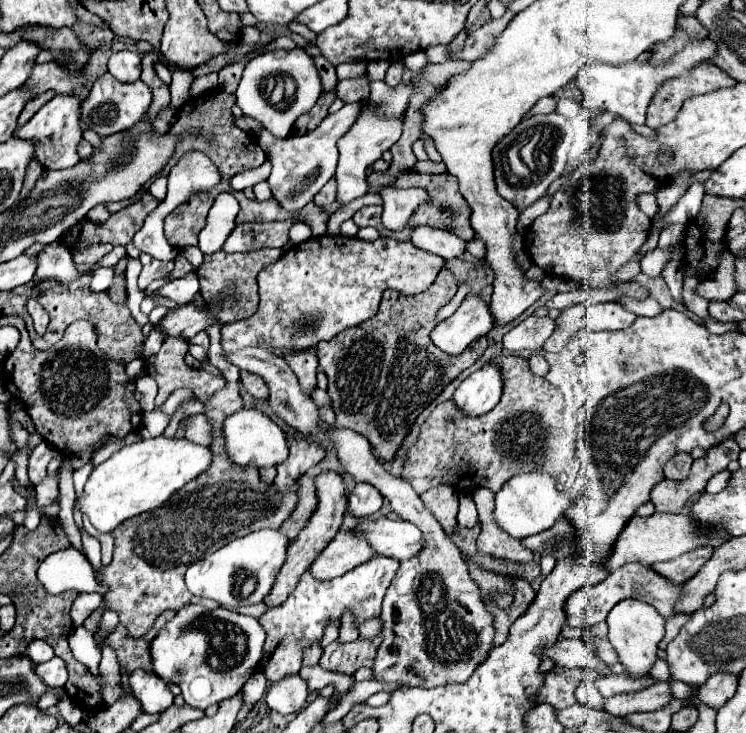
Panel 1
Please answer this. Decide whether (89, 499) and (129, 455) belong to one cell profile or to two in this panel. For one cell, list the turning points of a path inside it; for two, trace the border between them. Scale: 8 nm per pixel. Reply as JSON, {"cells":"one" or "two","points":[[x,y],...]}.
{"cells":"one","points":[[115,482]]}

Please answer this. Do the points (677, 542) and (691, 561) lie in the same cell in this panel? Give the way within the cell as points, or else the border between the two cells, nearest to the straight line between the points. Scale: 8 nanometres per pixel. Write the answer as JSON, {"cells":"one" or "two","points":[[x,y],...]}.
{"cells":"two","points":[[651,567],[652,564],[661,561],[674,560],[674,558],[690,552],[694,548],[701,548],[707,545],[713,547]]}

